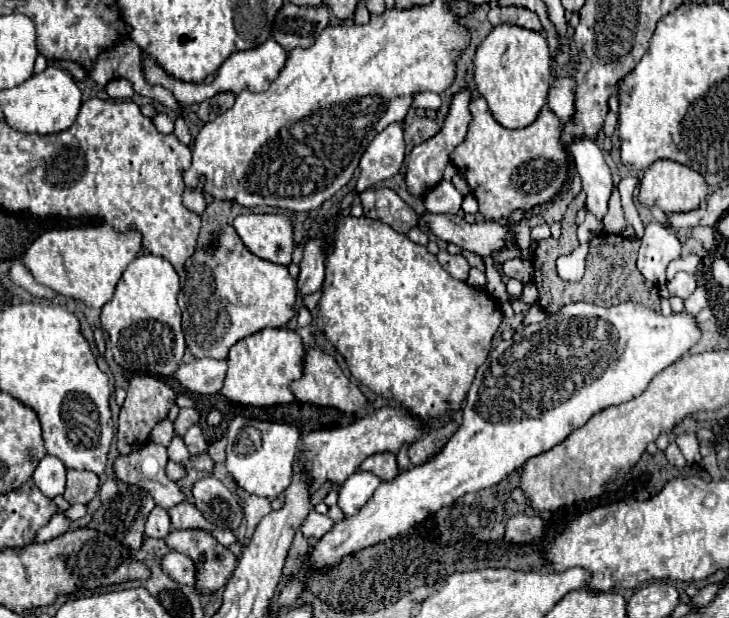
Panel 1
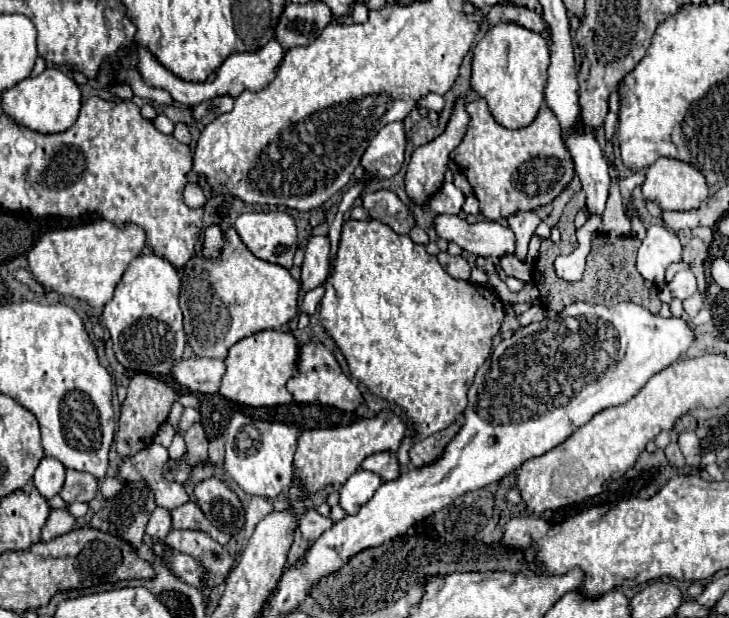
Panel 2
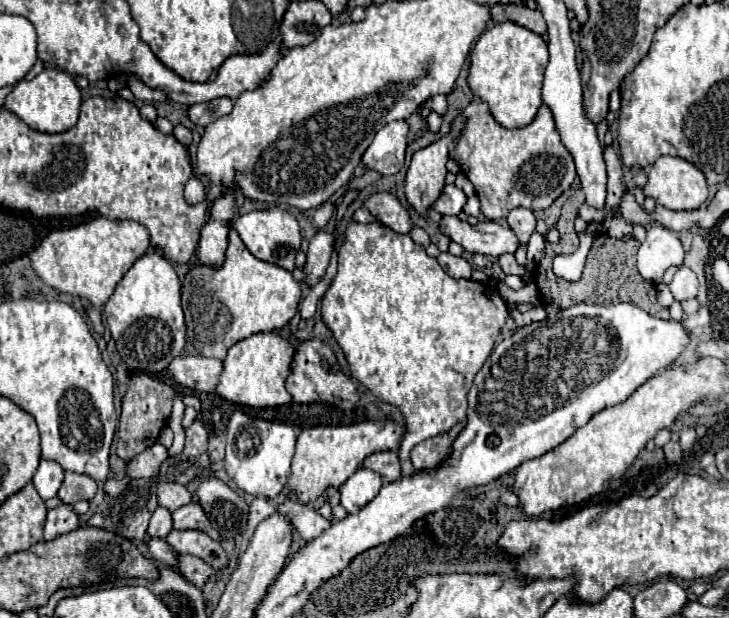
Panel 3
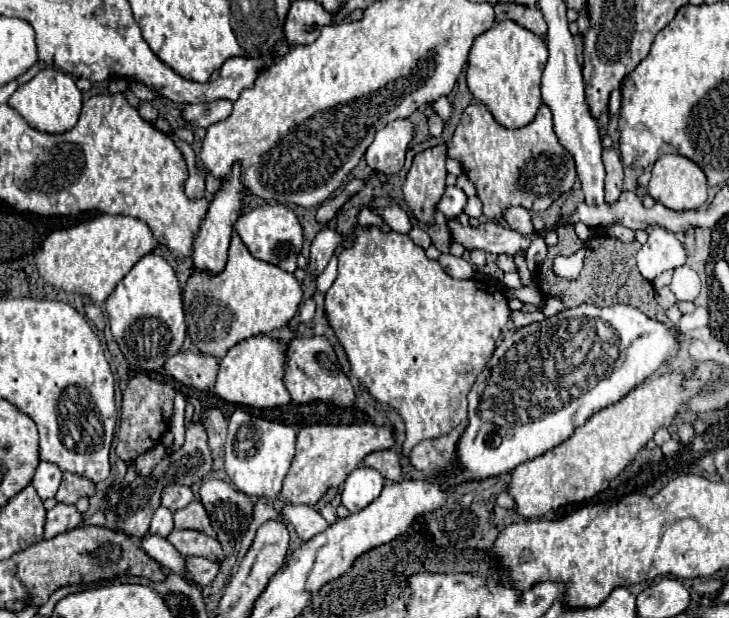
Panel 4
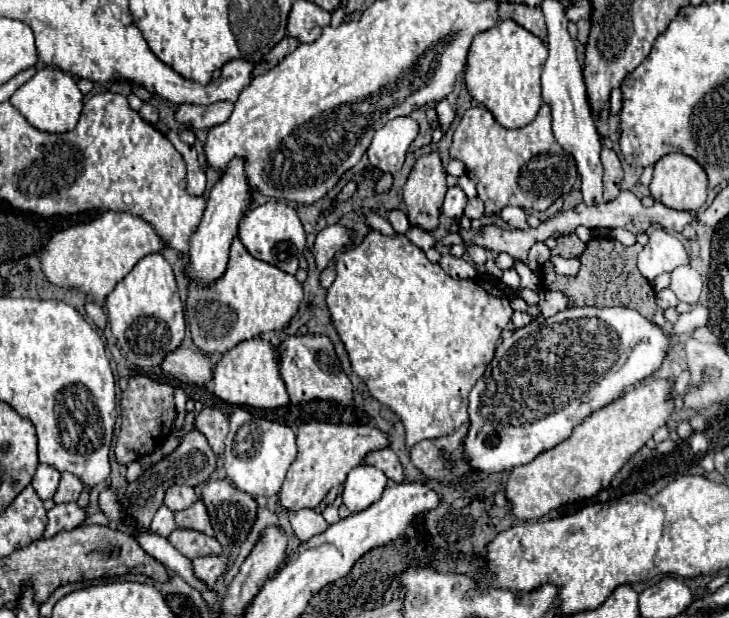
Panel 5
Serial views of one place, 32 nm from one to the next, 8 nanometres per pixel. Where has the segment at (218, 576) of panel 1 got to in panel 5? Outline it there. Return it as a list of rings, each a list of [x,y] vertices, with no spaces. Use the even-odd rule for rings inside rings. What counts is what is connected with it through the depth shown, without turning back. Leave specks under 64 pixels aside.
[[[174,530],[168,536],[168,540],[186,558],[220,556],[222,554],[222,546],[216,538],[206,536],[202,532],[196,532],[196,530]]]

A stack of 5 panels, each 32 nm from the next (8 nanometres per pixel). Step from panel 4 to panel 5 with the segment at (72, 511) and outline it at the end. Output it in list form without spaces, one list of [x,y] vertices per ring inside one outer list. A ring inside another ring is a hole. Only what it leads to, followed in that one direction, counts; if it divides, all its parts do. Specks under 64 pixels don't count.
[[[76,502],[56,504],[48,512],[48,524],[46,524],[44,538],[52,538],[64,530],[74,530],[76,526],[80,526],[84,522],[84,518],[86,518],[86,512],[80,510]]]

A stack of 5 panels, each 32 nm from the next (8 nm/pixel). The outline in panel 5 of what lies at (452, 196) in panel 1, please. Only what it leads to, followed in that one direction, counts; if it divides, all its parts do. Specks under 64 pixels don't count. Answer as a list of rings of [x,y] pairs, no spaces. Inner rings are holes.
[[[454,186],[454,188],[448,188],[444,202],[440,206],[440,212],[450,218],[460,218],[464,212],[464,206],[466,206],[466,194],[462,192],[460,186]]]

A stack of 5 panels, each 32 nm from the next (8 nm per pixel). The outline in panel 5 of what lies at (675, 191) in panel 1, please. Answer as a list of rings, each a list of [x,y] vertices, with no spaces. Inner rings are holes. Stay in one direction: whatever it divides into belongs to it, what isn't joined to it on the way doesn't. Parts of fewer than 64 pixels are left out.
[[[674,152],[668,156],[662,156],[654,164],[654,176],[650,182],[650,194],[656,202],[662,202],[668,208],[674,210],[690,210],[696,212],[706,202],[706,190],[708,190],[708,178],[702,166],[692,160],[690,156],[682,152]]]

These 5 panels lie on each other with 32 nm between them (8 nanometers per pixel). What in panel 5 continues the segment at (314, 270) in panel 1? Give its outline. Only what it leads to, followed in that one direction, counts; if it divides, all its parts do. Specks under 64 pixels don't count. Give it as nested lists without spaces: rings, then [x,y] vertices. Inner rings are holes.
[[[340,224],[328,226],[322,232],[318,232],[314,246],[312,246],[312,256],[314,256],[316,268],[324,270],[326,262],[330,262],[334,258],[334,254],[340,248],[344,248],[348,242],[350,242],[350,232]]]

